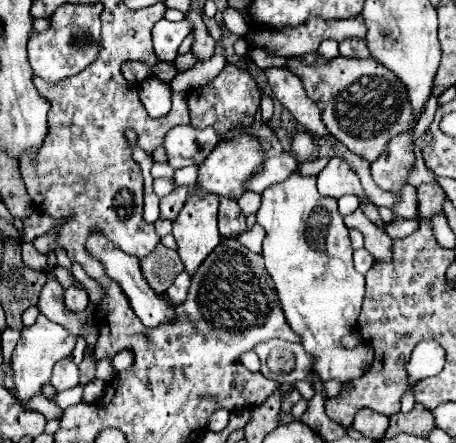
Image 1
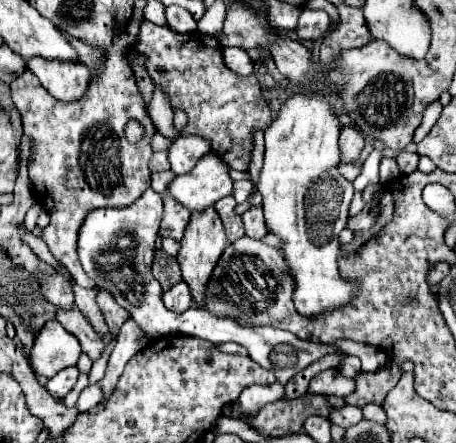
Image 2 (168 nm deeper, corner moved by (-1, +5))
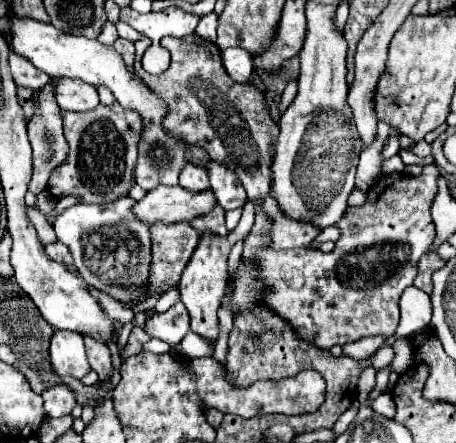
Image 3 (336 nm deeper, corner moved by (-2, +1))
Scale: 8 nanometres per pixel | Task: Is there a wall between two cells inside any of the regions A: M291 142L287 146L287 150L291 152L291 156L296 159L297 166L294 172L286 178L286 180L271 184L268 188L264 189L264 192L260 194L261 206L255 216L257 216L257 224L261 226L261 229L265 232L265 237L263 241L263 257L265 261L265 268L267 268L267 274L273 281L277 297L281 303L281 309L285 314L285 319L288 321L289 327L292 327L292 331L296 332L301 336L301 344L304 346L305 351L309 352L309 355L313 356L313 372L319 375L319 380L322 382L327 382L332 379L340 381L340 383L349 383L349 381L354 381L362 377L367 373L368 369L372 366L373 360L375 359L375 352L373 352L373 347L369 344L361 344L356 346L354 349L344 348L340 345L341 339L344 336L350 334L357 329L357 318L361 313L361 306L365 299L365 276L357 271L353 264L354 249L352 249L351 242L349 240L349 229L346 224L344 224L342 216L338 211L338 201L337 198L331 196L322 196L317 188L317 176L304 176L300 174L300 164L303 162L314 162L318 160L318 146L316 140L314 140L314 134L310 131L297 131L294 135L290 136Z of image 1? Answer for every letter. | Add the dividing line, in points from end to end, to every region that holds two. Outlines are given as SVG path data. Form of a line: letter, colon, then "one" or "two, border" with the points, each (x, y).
A: one

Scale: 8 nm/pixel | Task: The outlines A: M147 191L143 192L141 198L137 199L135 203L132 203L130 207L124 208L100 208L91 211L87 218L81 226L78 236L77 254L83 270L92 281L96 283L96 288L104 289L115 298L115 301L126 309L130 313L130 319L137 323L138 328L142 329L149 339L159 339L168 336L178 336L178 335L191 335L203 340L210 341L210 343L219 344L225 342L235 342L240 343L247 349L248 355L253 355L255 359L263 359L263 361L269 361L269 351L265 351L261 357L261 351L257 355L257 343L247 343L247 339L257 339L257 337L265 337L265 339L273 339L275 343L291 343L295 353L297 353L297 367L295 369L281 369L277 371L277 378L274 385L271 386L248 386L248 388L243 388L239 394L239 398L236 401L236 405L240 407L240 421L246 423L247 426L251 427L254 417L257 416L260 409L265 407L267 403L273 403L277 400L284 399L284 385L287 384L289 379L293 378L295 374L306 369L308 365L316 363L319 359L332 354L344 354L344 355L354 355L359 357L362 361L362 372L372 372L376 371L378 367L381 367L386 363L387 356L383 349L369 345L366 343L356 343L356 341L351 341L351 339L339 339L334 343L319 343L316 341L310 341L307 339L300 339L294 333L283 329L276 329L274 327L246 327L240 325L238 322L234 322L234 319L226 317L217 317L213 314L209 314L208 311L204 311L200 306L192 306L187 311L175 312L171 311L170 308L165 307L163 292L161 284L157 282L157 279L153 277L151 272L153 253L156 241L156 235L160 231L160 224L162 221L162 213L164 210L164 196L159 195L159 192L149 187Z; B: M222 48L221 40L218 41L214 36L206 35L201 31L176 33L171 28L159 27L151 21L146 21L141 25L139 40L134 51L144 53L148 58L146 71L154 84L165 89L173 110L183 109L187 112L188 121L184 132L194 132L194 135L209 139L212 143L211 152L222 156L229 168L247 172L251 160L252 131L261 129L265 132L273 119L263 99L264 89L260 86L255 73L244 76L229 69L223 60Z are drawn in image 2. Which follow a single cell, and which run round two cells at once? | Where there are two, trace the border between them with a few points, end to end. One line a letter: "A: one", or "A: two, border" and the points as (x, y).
A: one
B: one

